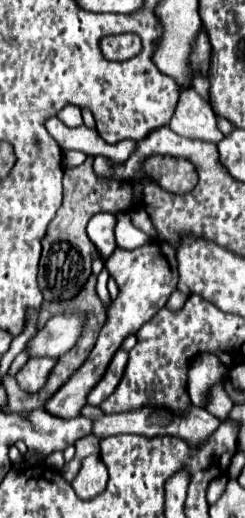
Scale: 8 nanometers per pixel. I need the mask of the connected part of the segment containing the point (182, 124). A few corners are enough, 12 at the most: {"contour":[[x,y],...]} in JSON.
{"contour":[[196,91],[180,95],[170,129],[218,143],[224,137]]}

